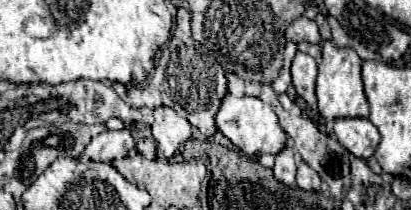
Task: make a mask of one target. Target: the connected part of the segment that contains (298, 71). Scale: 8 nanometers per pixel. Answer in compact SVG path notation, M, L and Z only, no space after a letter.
M297 52L293 58L293 66L291 66L291 76L293 76L293 86L297 90L297 94L311 106L317 106L317 96L315 96L315 80L317 80L317 62L303 54Z

